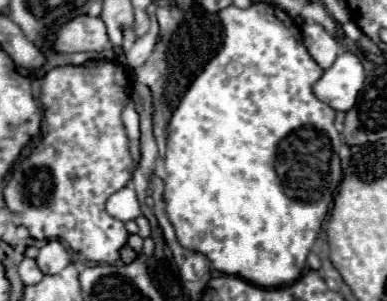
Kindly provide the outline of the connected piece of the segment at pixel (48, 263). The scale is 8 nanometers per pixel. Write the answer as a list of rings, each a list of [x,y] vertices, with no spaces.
[[[49,241],[45,247],[39,249],[35,261],[45,275],[55,275],[69,265],[69,253],[59,241]]]

